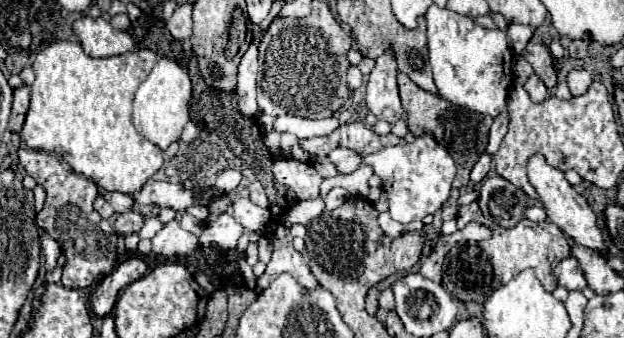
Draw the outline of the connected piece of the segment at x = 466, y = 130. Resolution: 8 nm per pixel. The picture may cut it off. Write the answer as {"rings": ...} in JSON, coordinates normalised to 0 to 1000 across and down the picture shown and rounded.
{"rings":[[[638,213],[636,249],[639,260],[639,278],[643,278],[643,302],[646,302],[646,320],[652,331],[652,367],[655,367],[655,391],[662,402],[675,402],[678,391],[691,396],[729,473],[732,485],[732,527],[726,533],[726,550],[729,556],[739,556],[752,538],[752,509],[755,497],[761,491],[761,479],[768,473],[768,462],[777,450],[780,438],[780,420],[784,420],[784,379],[790,367],[790,349],[787,343],[768,343],[764,355],[764,337],[755,337],[748,331],[745,320],[736,320],[736,314],[726,314],[723,302],[710,296],[707,284],[700,278],[688,278],[681,266],[675,266],[668,249],[662,249],[649,219]]]}

